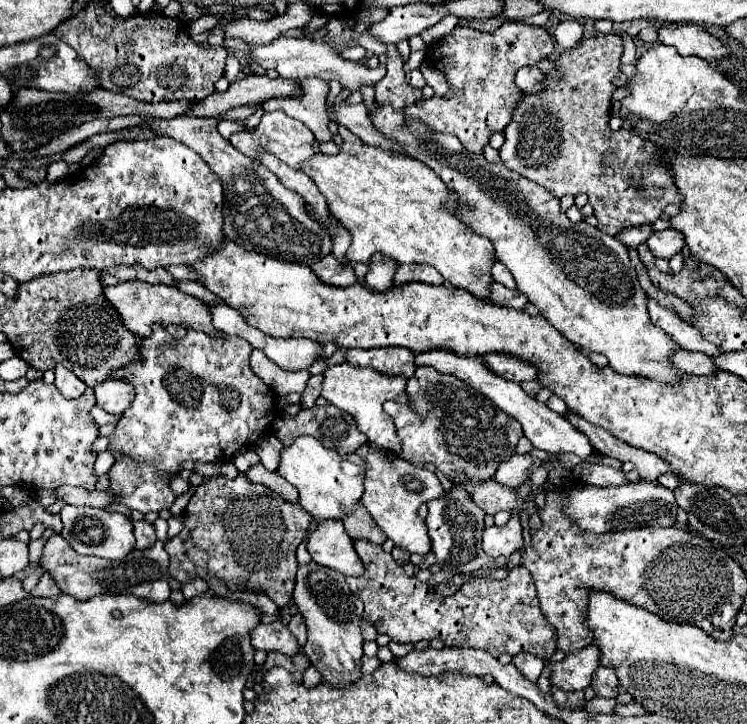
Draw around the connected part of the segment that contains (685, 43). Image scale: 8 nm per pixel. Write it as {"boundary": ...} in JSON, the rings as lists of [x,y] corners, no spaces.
{"boundary":[[[695,23],[677,27],[677,29],[661,27],[659,39],[665,45],[677,47],[677,51],[681,55],[697,55],[709,63],[723,59],[729,53],[727,45],[721,39],[717,39],[713,33],[709,33],[707,29],[703,29],[701,25],[695,25]]]}

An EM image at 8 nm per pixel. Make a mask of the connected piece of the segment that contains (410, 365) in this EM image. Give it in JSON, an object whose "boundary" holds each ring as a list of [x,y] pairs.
{"boundary":[[[379,347],[379,349],[347,349],[345,359],[355,367],[373,367],[381,373],[401,373],[411,377],[415,373],[415,353],[409,349],[397,347]]]}

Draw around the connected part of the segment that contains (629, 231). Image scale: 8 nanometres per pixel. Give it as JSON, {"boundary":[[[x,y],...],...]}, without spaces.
{"boundary":[[[637,225],[637,227],[627,227],[627,229],[623,229],[619,235],[617,235],[617,239],[623,243],[623,245],[633,245],[633,247],[637,247],[639,243],[643,243],[643,241],[647,241],[649,239],[649,235],[653,233],[653,227],[651,225]]]}

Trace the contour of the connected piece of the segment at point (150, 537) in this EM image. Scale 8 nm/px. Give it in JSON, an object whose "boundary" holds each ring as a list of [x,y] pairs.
{"boundary":[[[143,519],[143,521],[133,521],[133,533],[135,533],[135,537],[137,537],[137,549],[151,547],[151,545],[157,541],[153,525],[147,523],[145,519]]]}

